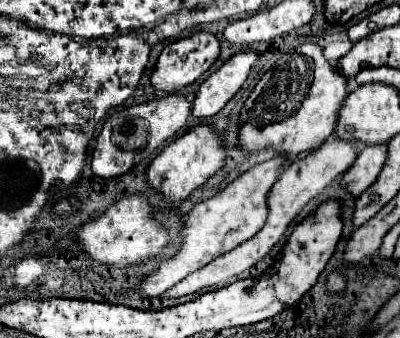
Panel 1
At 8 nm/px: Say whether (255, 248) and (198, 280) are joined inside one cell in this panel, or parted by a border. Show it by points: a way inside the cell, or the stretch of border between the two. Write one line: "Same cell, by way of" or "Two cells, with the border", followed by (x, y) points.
Same cell, by way of (226, 270)

